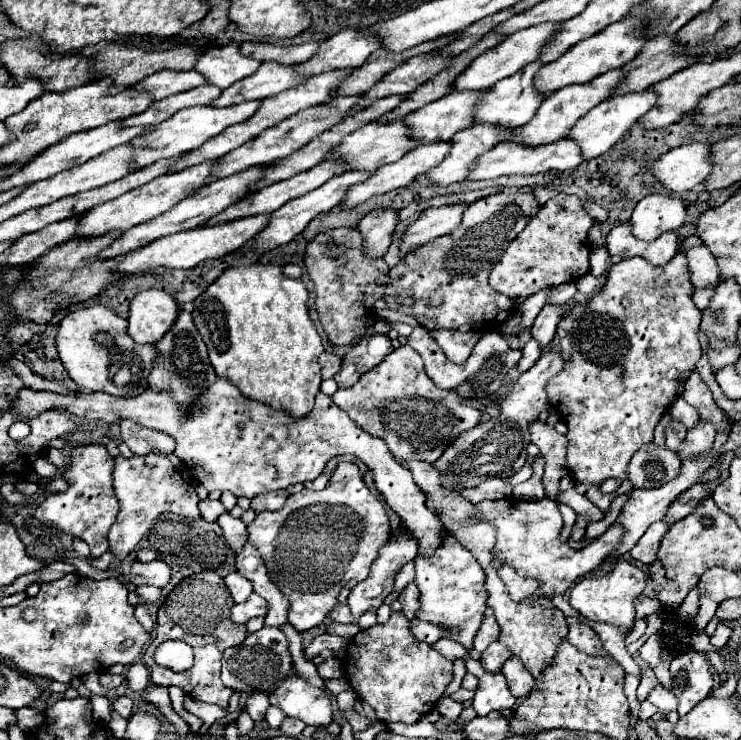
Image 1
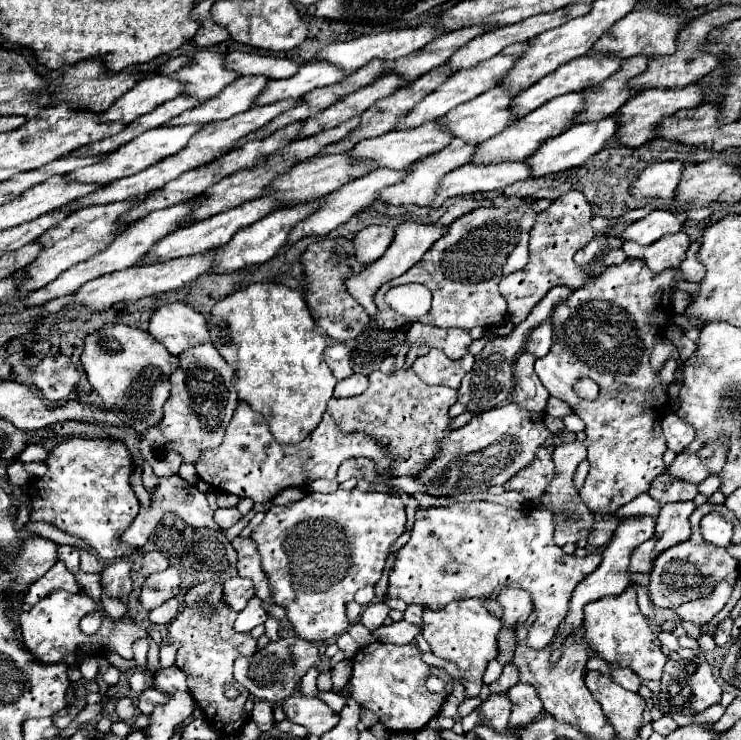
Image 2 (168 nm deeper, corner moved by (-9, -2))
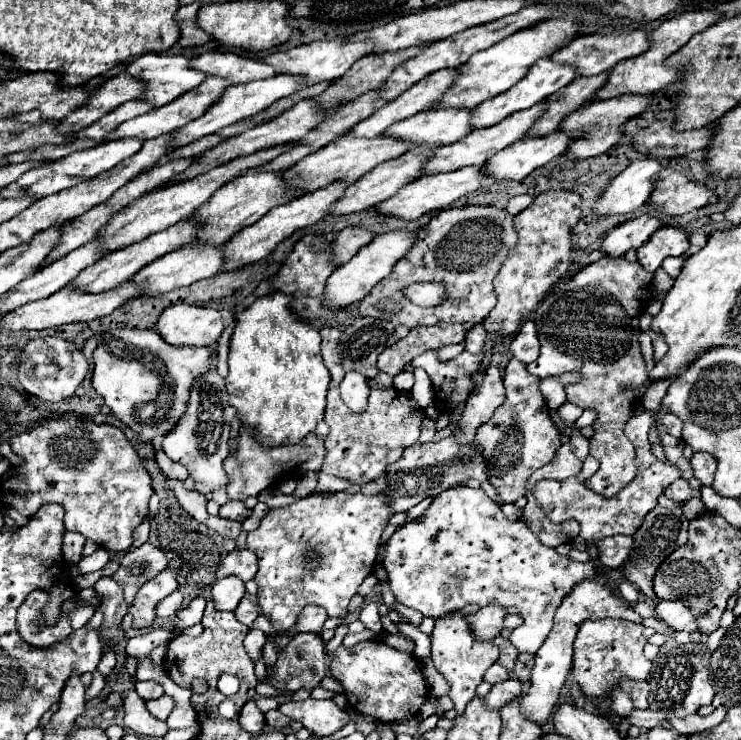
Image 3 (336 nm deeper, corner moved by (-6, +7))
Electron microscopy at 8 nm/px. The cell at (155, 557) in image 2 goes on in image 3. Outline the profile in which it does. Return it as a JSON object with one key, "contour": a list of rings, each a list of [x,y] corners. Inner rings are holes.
{"contour":[[[144,543],[136,549],[130,549],[124,559],[120,561],[118,571],[112,575],[112,579],[122,587],[124,599],[130,605],[138,589],[154,579],[160,571],[168,567],[168,559],[162,549],[154,547],[152,543]]]}

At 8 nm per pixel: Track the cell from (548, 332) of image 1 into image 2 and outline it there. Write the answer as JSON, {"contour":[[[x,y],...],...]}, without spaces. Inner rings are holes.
{"contour":[[[551,322],[539,324],[539,326],[529,334],[529,340],[527,340],[527,344],[525,344],[525,352],[535,354],[537,358],[545,356],[545,354],[549,352],[549,348],[551,348],[551,342],[553,342],[551,338],[553,338],[553,326],[551,326]]]}

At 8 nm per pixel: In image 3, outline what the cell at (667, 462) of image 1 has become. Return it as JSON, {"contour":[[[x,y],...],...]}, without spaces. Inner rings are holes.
{"contour":[[[678,479],[678,481],[674,481],[670,487],[664,489],[664,495],[666,495],[668,499],[674,499],[674,501],[688,501],[688,499],[692,499],[694,495],[698,495],[698,491],[690,489],[690,485],[688,485],[686,479]]]}

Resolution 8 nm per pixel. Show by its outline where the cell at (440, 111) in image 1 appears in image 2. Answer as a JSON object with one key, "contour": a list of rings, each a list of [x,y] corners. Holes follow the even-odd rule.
{"contour":[[[429,120],[429,122],[423,122],[421,126],[415,126],[415,128],[391,130],[389,134],[361,140],[349,154],[353,154],[355,158],[377,158],[377,162],[381,162],[381,166],[401,170],[405,166],[411,166],[417,158],[425,158],[425,156],[431,156],[431,154],[443,150],[445,146],[449,146],[449,142],[453,138],[455,136],[449,130],[445,130],[437,120]]]}

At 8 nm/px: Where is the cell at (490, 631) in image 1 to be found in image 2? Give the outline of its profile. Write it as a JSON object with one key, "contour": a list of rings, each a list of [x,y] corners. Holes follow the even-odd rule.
{"contour":[[[501,628],[497,634],[497,660],[501,664],[511,662],[513,660],[513,650],[515,650],[517,642],[515,642],[515,632],[513,628]]]}

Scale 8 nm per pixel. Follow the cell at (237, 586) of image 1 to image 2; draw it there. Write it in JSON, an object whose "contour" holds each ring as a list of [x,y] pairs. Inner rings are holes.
{"contour":[[[235,576],[223,584],[223,594],[225,594],[225,602],[233,610],[241,612],[247,606],[247,602],[255,596],[255,588],[253,588],[253,582],[249,578]]]}

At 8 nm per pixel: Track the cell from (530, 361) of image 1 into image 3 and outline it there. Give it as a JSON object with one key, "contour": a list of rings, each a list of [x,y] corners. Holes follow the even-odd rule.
{"contour":[[[510,359],[502,381],[506,387],[506,401],[496,409],[488,423],[478,427],[474,437],[474,445],[486,461],[488,481],[500,493],[498,505],[514,503],[518,497],[524,497],[528,477],[536,469],[548,465],[560,447],[560,431],[552,423],[550,409],[538,389],[540,379],[530,375],[526,365]]]}

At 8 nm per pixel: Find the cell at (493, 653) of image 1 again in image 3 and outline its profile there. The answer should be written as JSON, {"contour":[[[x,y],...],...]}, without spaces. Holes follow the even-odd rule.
{"contour":[[[508,679],[508,681],[496,683],[496,685],[492,687],[492,691],[486,695],[484,703],[486,703],[486,707],[488,707],[490,711],[492,711],[492,709],[500,711],[504,705],[508,705],[508,703],[514,701],[516,697],[520,697],[522,691],[524,691],[524,687],[522,687],[522,683],[520,683],[518,679]]]}

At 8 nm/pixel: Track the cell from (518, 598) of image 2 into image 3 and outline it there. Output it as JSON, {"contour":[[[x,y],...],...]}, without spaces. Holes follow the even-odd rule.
{"contour":[[[488,605],[488,607],[482,607],[474,615],[466,615],[466,621],[468,621],[472,633],[478,639],[490,641],[496,635],[500,635],[500,631],[504,629],[504,625],[502,625],[504,617],[506,617],[504,607],[500,607],[500,605]]]}

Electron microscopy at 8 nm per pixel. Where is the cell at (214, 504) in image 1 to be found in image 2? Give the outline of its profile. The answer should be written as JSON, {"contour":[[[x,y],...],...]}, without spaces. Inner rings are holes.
{"contour":[[[235,506],[233,508],[217,508],[215,510],[215,522],[219,524],[221,530],[229,530],[239,518],[241,518],[241,512]]]}

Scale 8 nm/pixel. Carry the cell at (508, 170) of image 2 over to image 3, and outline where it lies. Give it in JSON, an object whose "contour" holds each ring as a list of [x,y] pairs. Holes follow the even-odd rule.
{"contour":[[[472,165],[470,167],[462,167],[458,171],[440,173],[440,175],[434,175],[434,177],[418,177],[418,179],[410,181],[410,185],[402,187],[394,197],[378,203],[374,207],[374,211],[380,213],[380,215],[386,213],[388,217],[398,217],[398,219],[402,217],[402,221],[414,221],[414,219],[418,219],[424,213],[450,207],[456,199],[480,189],[484,183],[486,183],[486,175],[478,167],[472,167]]]}

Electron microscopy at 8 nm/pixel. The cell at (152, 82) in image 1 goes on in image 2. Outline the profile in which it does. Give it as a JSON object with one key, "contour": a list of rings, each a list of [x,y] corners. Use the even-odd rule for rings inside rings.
{"contour":[[[157,74],[157,78],[145,78],[145,82],[139,82],[133,90],[125,92],[109,110],[103,112],[103,118],[105,122],[133,122],[179,94],[183,94],[183,82]]]}

